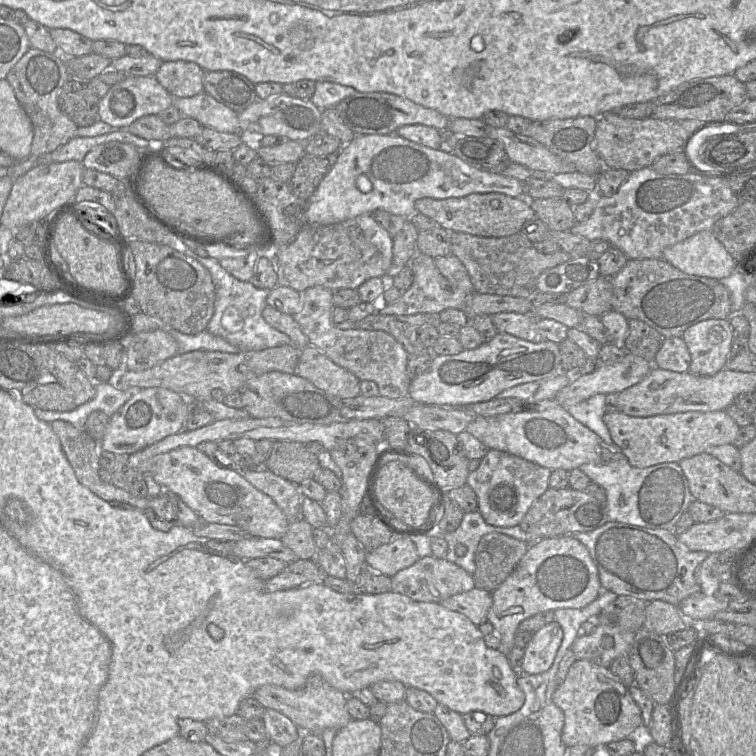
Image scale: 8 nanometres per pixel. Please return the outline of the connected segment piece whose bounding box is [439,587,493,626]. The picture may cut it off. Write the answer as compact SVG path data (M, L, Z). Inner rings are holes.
M475 587L470 591L453 595L439 603L449 610L464 614L475 625L479 626L487 622L487 613L492 602L491 593Z

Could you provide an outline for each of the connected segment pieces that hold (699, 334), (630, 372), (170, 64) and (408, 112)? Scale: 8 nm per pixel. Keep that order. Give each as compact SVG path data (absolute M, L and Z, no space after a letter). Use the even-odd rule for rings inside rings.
M729 319L698 322L682 335L691 355L688 372L697 376L714 376L728 363L734 339Z
M628 353L613 364L600 364L590 374L571 373L571 382L555 395L554 401L567 409L596 394L620 393L639 383L652 368L653 363Z
M166 61L155 73L158 82L176 97L192 97L203 91L204 70L191 61Z
M359 92L340 101L335 107L339 117L356 135L386 135L409 124L432 126L445 130L450 120L435 109L424 107L407 98L387 92Z

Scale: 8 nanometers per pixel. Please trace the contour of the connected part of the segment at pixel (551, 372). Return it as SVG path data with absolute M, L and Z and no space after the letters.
M497 333L475 349L456 355L433 355L428 368L410 380L408 396L417 404L465 407L487 402L511 387L541 382L564 373L559 344L545 340L533 343L507 333Z

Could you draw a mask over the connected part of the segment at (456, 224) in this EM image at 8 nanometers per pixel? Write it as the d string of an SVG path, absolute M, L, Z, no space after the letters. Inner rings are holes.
M472 193L464 197L445 199L420 198L414 203L416 211L433 219L443 229L468 233L479 237L505 237L520 232L527 221L536 217L525 197L511 197L503 193Z

